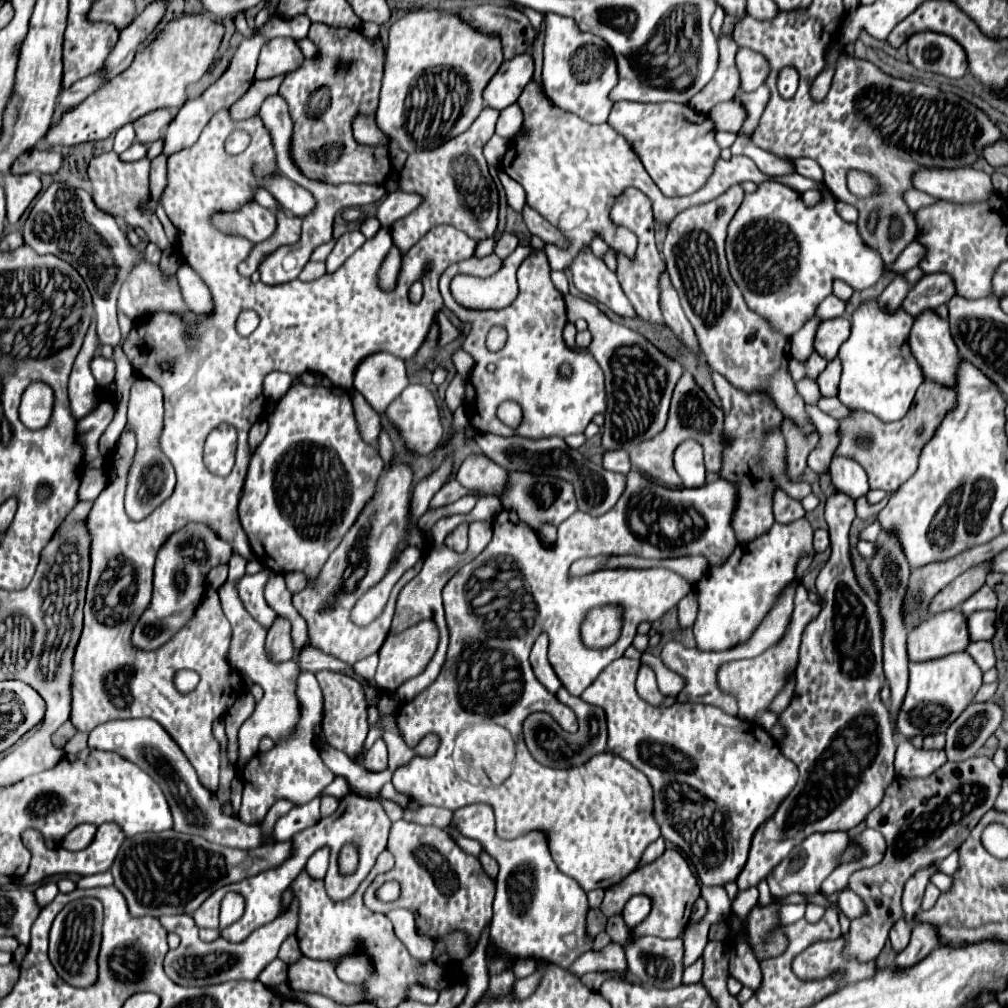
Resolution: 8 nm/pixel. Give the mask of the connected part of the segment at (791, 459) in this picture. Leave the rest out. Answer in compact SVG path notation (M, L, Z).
M788 417L782 419L780 431L786 441L786 477L796 481L804 473L806 459L810 451L814 451L820 435L816 429L812 429L808 435L802 433L802 429L794 425L794 421L790 421Z

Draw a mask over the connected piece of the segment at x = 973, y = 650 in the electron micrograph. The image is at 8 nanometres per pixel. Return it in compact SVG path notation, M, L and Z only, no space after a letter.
M976 641L976 643L970 643L968 649L966 649L972 659L978 663L978 667L982 671L988 671L992 667L996 667L996 655L994 655L994 645L990 641Z

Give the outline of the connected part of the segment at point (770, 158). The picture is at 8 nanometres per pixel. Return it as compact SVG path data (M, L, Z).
M748 143L748 155L754 159L760 171L766 171L768 175L786 175L786 173L796 173L796 165L792 161L780 159L768 151L762 151L760 147Z

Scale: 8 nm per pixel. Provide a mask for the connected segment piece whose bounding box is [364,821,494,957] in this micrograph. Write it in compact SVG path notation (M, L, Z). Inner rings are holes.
M396 821L390 827L390 835L388 835L388 851L394 855L396 865L388 871L378 875L370 887L364 893L364 905L372 911L378 913L388 913L392 909L404 907L408 911L414 913L416 919L416 927L418 931L430 935L436 943L434 949L434 957L440 955L444 951L442 947L442 937L454 929L462 929L470 935L470 943L476 945L482 929L486 927L486 923L492 919L492 901L494 901L494 881L490 881L490 877L482 871L480 861L468 853L464 853L446 833L446 829L438 829L438 827L422 827L422 825L414 825L414 823L406 823L406 821ZM384 881L398 881L402 885L402 895L398 901L394 903L382 903L376 899L376 889L384 883Z

